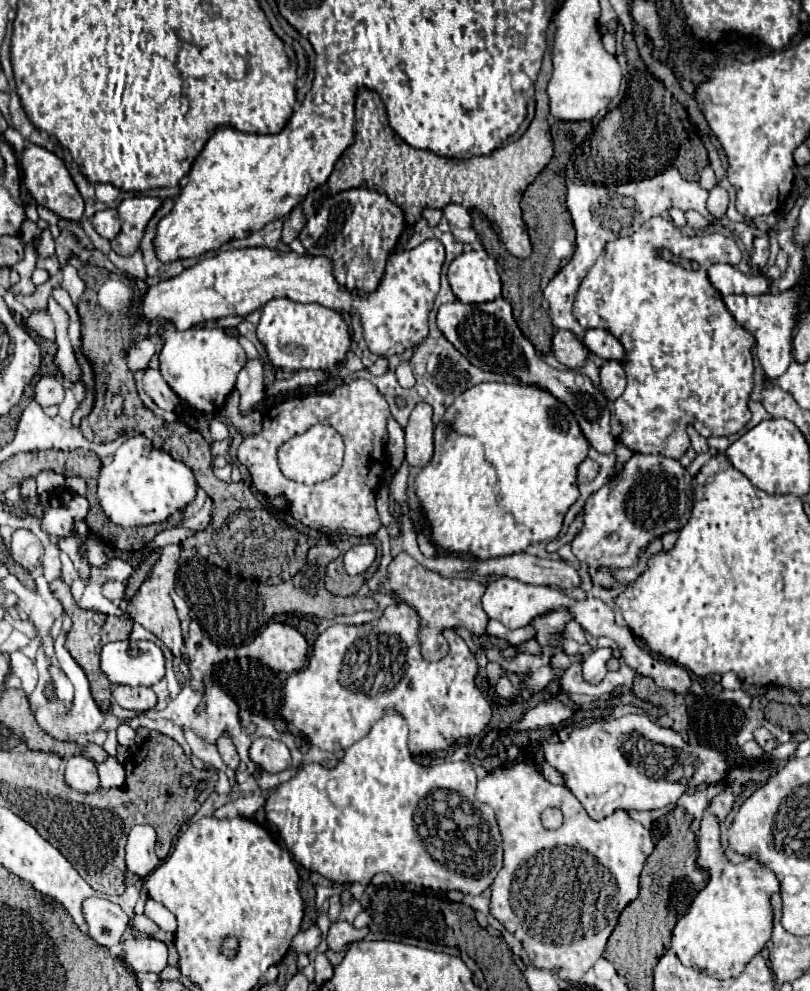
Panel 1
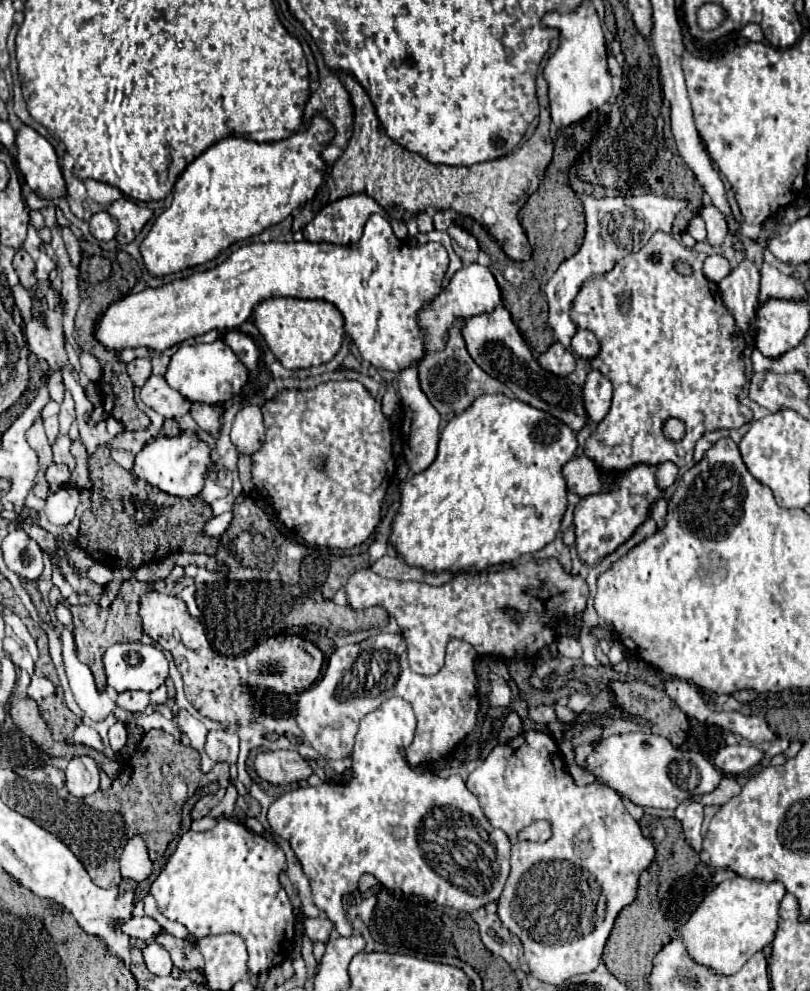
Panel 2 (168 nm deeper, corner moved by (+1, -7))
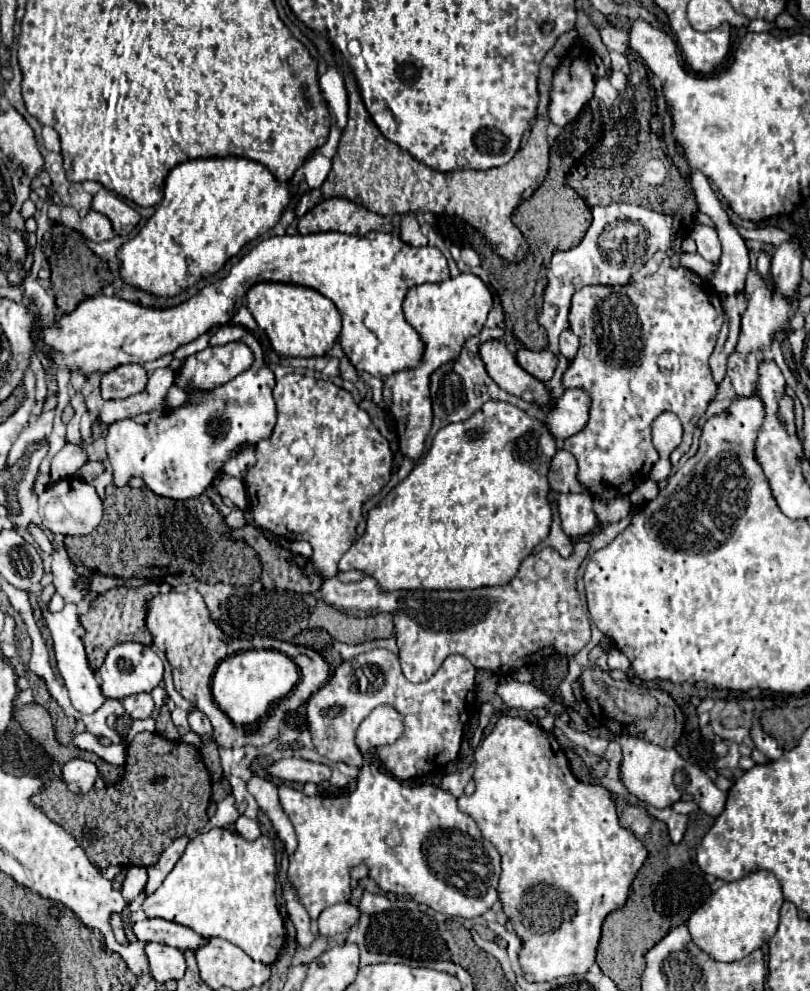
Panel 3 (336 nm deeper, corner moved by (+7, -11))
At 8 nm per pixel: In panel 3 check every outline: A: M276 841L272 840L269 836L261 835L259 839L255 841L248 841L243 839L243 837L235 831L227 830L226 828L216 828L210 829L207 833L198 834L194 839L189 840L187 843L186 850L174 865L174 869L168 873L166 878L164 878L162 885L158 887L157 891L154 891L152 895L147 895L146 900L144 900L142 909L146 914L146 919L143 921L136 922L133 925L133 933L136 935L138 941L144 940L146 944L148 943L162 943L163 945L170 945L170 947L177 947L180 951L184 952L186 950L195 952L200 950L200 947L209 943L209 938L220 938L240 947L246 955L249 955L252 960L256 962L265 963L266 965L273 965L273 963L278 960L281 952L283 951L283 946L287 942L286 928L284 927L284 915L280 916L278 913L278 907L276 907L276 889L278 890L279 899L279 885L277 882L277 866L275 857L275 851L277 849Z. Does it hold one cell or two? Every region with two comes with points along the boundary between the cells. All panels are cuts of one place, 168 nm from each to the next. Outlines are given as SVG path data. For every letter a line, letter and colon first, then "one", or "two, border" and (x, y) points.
A: two, border (147, 918), (165, 918), (188, 926), (208, 938)

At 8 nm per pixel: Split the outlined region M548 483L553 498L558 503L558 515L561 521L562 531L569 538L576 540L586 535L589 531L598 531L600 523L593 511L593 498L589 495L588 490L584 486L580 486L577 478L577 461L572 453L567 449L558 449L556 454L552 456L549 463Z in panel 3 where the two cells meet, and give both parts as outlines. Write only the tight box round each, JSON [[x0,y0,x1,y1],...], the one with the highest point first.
[[548,449,589,493],[551,490,600,540]]

